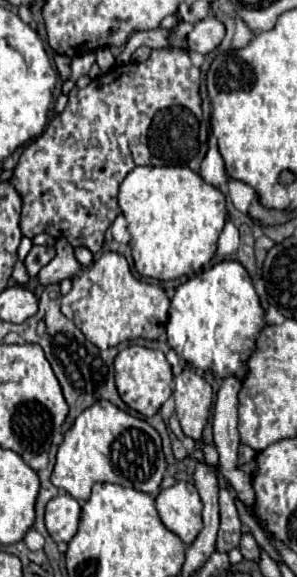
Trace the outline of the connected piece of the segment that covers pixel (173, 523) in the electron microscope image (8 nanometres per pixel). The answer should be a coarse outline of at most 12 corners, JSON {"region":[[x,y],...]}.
{"region":[[177,481],[155,503],[163,525],[191,545],[203,527],[195,485]]}

